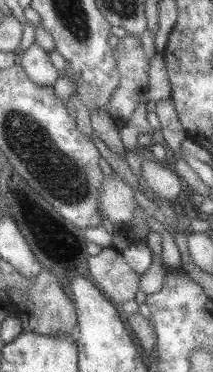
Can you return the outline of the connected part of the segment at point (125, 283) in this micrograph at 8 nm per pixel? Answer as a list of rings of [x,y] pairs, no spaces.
[[[102,248],[99,254],[89,256],[87,261],[92,279],[109,299],[120,303],[136,299],[141,291],[142,275],[129,266],[128,260],[117,248]]]

